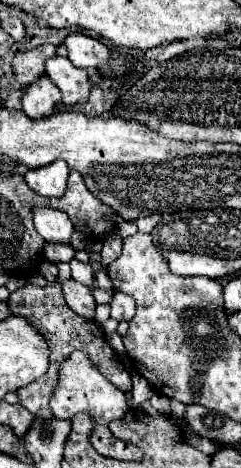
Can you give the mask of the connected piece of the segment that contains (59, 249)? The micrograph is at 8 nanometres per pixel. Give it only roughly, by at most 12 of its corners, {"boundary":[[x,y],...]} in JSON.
{"boundary":[[46,244],[44,258],[60,264],[74,258],[74,248]]}

